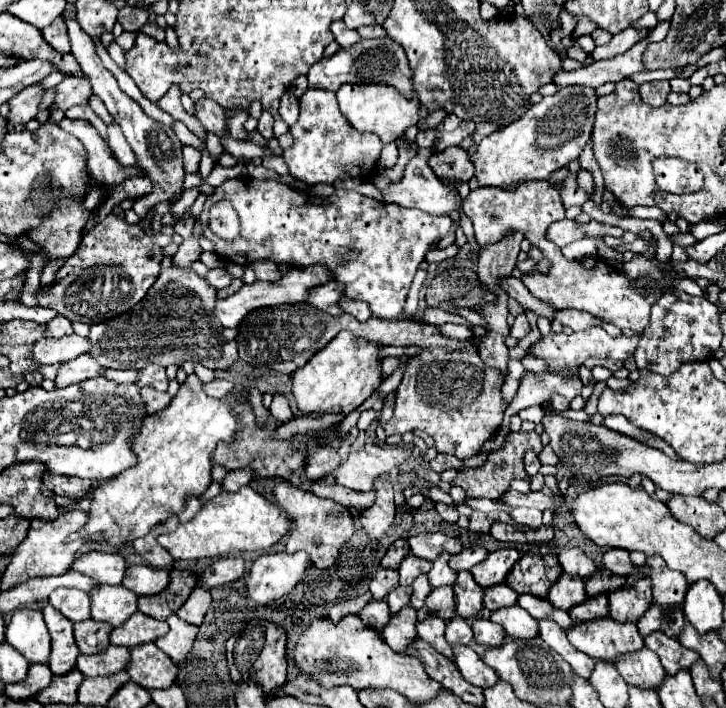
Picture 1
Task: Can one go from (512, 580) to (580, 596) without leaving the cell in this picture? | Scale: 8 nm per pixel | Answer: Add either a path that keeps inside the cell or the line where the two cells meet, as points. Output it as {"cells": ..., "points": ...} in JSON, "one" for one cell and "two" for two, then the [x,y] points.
{"cells":"two","points":[[547,598],[550,588],[559,580],[559,577],[561,577],[561,575],[564,572]]}

